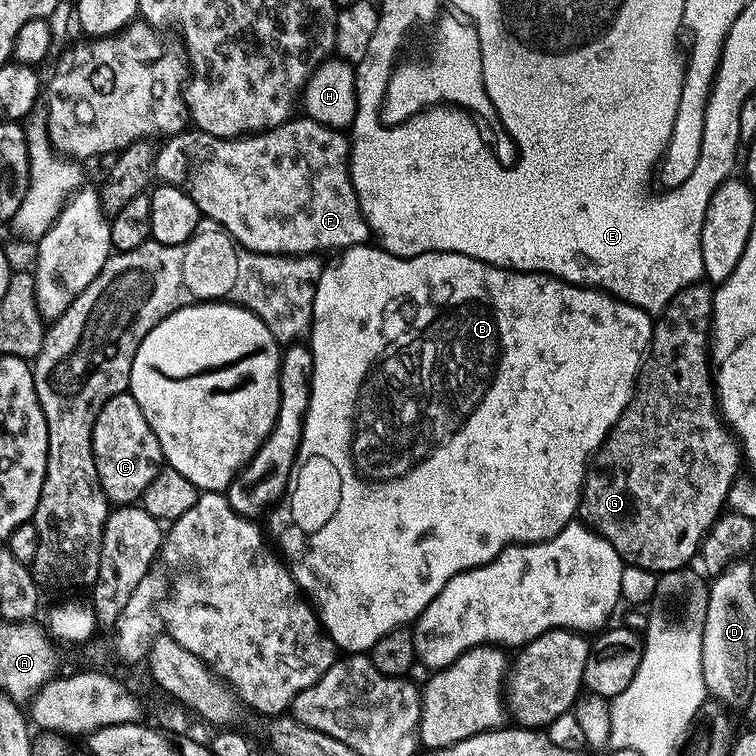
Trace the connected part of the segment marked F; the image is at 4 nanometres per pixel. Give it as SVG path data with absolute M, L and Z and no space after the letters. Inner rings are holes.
M290 118L286 123L279 124L276 128L271 128L269 132L258 132L251 136L238 136L235 140L223 140L199 130L185 130L176 136L169 136L161 143L164 145L159 145L156 153L155 175L163 183L175 188L181 188L186 194L190 194L190 198L194 198L194 206L198 206L201 217L208 219L209 216L213 225L219 226L225 232L229 232L243 248L249 248L251 252L265 252L275 256L307 256L315 252L324 254L327 248L343 250L365 243L369 239L370 233L368 224L364 221L364 215L360 209L352 179L348 173L349 137L339 128L327 128L326 125L307 118L296 119Z

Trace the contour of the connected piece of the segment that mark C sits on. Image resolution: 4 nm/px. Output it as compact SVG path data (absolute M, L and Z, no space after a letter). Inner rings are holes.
M123 392L106 402L94 422L92 453L104 496L116 506L132 506L143 497L146 486L165 467L162 446L150 430L150 422L142 414L131 392Z

